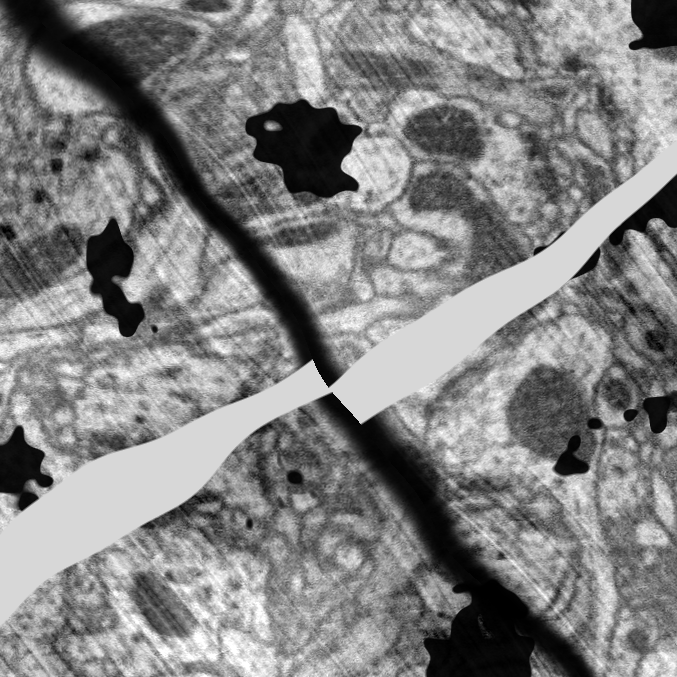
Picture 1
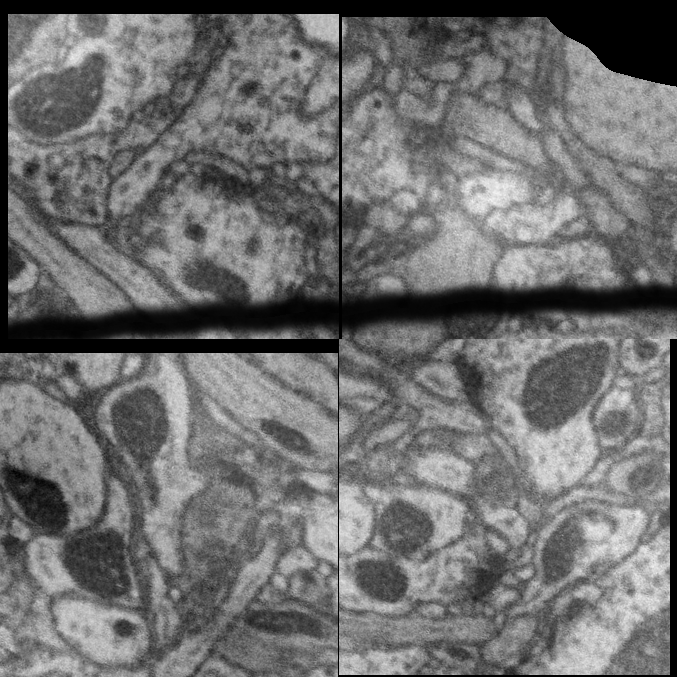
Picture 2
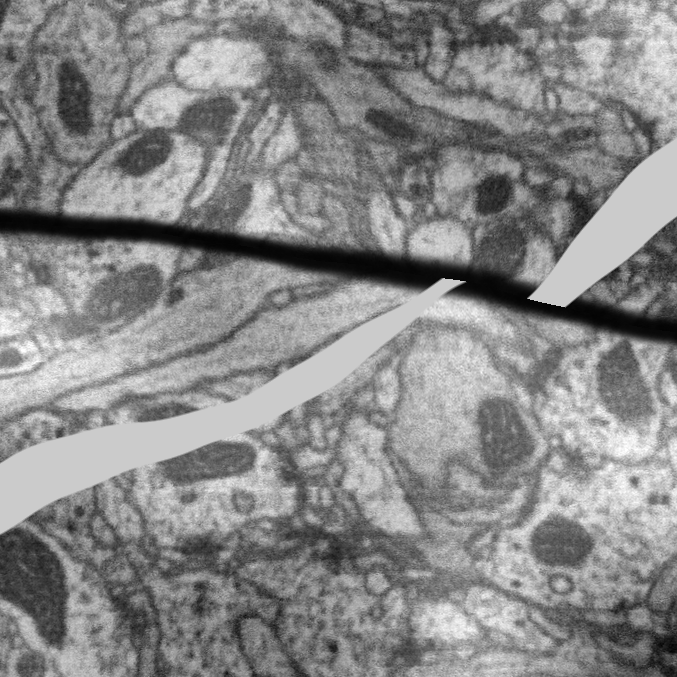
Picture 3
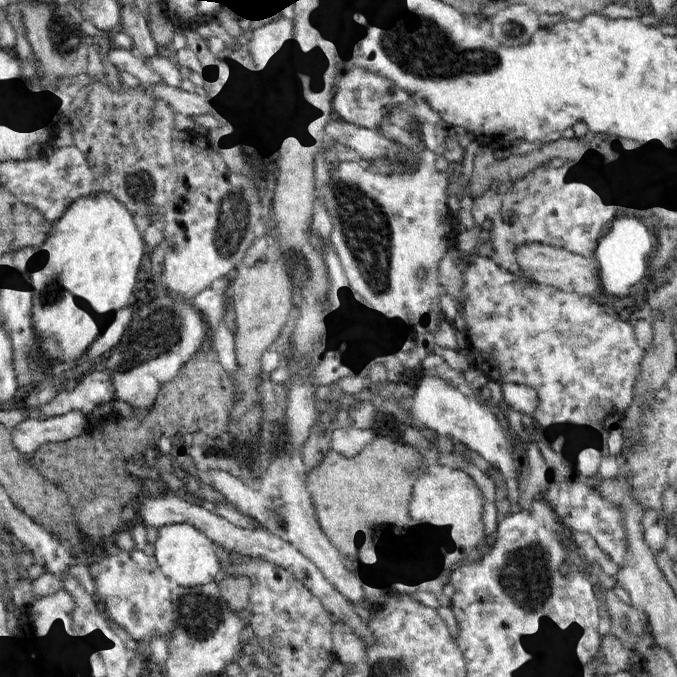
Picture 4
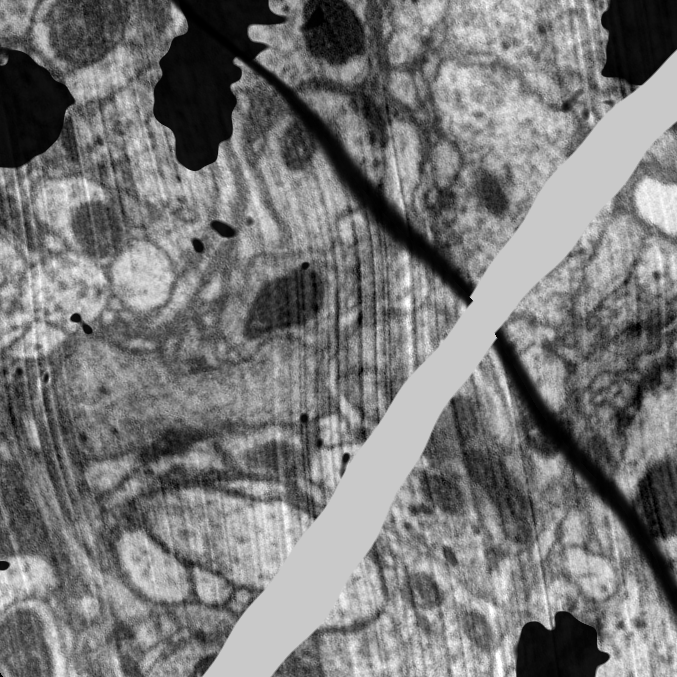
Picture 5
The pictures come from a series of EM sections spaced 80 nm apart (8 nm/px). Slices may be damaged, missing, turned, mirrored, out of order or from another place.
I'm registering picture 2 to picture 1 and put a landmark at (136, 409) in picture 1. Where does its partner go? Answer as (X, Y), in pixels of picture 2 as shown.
(224, 236)

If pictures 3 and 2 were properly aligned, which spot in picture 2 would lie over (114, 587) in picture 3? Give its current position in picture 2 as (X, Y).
(148, 116)

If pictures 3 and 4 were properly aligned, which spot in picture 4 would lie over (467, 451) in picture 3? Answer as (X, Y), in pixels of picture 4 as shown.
(417, 508)

